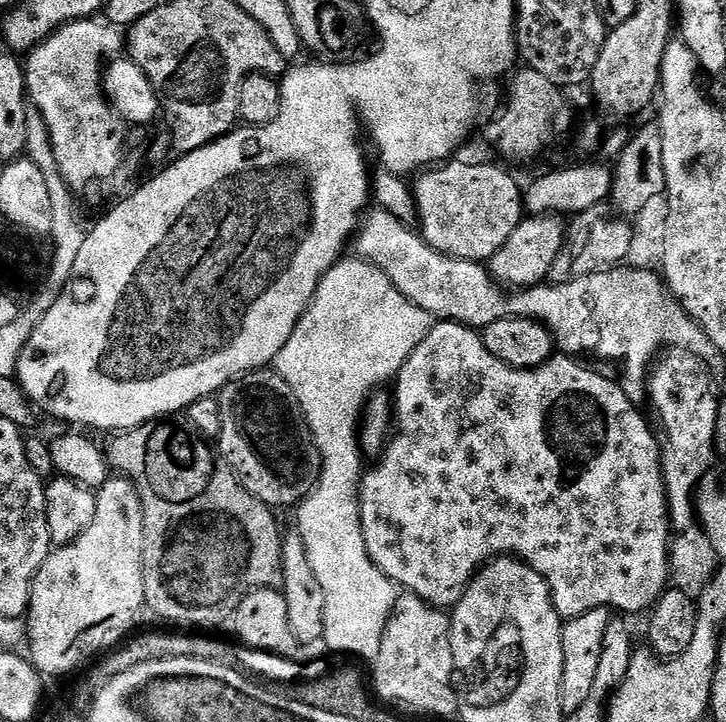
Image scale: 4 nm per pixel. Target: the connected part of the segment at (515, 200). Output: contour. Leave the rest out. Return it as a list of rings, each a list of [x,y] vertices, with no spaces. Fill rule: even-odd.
[[[444,162],[431,170],[424,170],[415,177],[414,193],[416,196],[416,218],[418,231],[434,250],[459,260],[491,261],[502,246],[506,246],[506,238],[518,230],[521,220],[525,219],[526,209],[522,188],[508,172],[495,168],[492,164],[456,164]]]

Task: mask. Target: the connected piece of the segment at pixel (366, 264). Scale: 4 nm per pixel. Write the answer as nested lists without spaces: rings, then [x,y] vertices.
[[[342,258],[320,279],[318,290],[308,304],[308,309],[302,314],[298,326],[294,326],[286,346],[282,346],[282,350],[278,350],[274,361],[274,371],[282,377],[286,382],[286,386],[290,386],[294,398],[298,398],[298,406],[302,410],[304,420],[310,426],[310,434],[318,446],[320,457],[322,457],[320,483],[301,504],[296,505],[294,509],[294,515],[296,515],[294,528],[295,531],[299,532],[302,542],[306,546],[306,558],[310,558],[310,566],[314,566],[314,575],[318,578],[318,582],[326,594],[326,626],[324,627],[323,643],[325,645],[329,644],[336,652],[349,652],[352,656],[361,656],[362,659],[372,662],[375,661],[378,650],[382,646],[382,634],[386,630],[388,620],[392,617],[392,611],[398,599],[398,588],[390,578],[386,578],[386,574],[382,574],[382,570],[378,570],[378,566],[366,550],[366,538],[362,534],[362,522],[360,521],[360,482],[366,471],[366,460],[360,451],[358,429],[364,415],[364,405],[368,403],[369,396],[381,386],[384,386],[387,380],[388,383],[395,381],[396,375],[402,370],[402,366],[406,362],[406,358],[410,358],[410,354],[414,354],[414,350],[418,350],[422,338],[426,338],[426,334],[430,334],[434,318],[426,310],[414,306],[414,302],[407,300],[394,286],[394,282],[390,282],[390,278],[386,278],[386,274],[382,270],[378,270],[378,266],[374,266],[368,260],[348,259]]]

